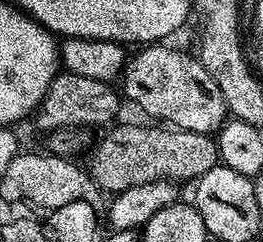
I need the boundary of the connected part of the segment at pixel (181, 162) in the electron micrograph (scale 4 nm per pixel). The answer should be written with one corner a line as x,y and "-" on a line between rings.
119,124
109,127
103,133
105,136
97,142
96,149
94,144
87,153
89,156
86,171
96,187
105,193
115,194
130,186
159,180
192,182
199,179
211,167
210,159
208,160
210,138
207,133
173,130
168,126
143,128
140,124

